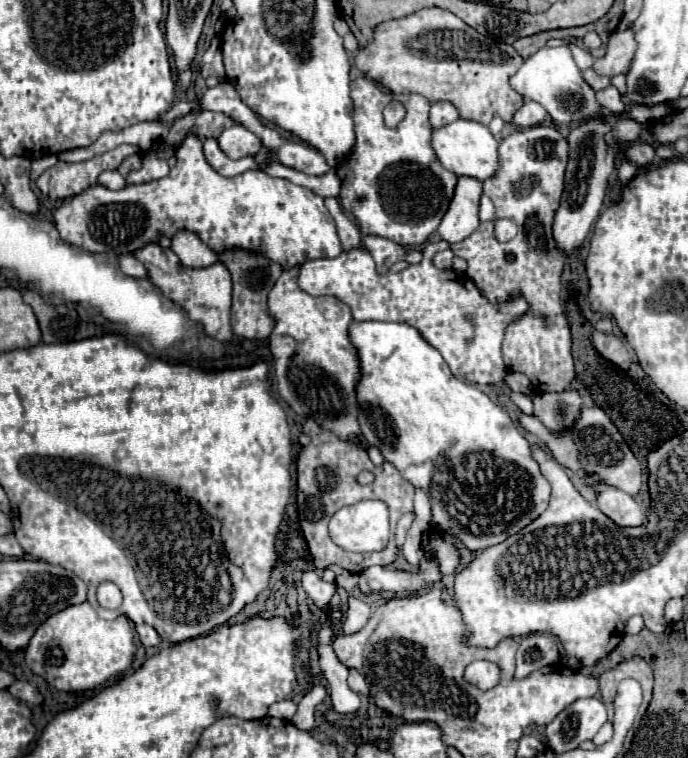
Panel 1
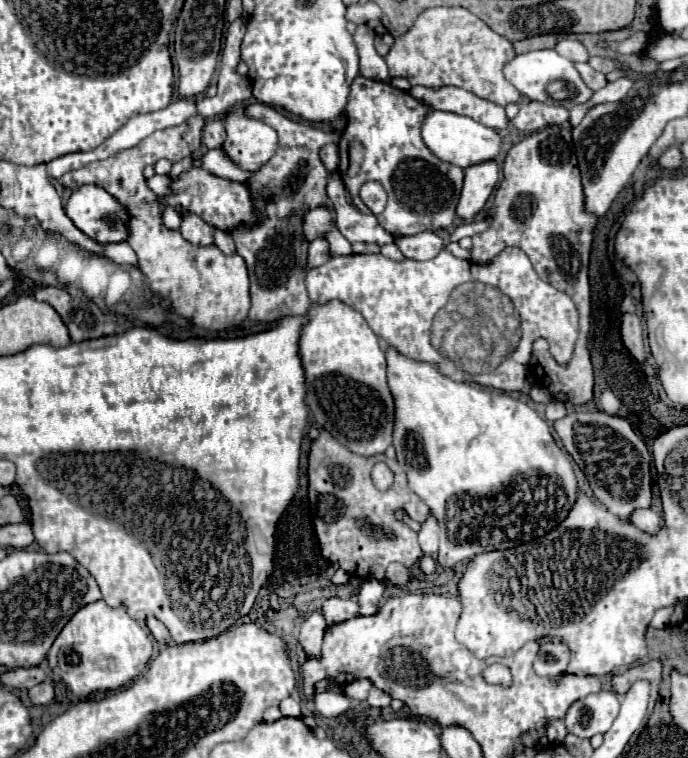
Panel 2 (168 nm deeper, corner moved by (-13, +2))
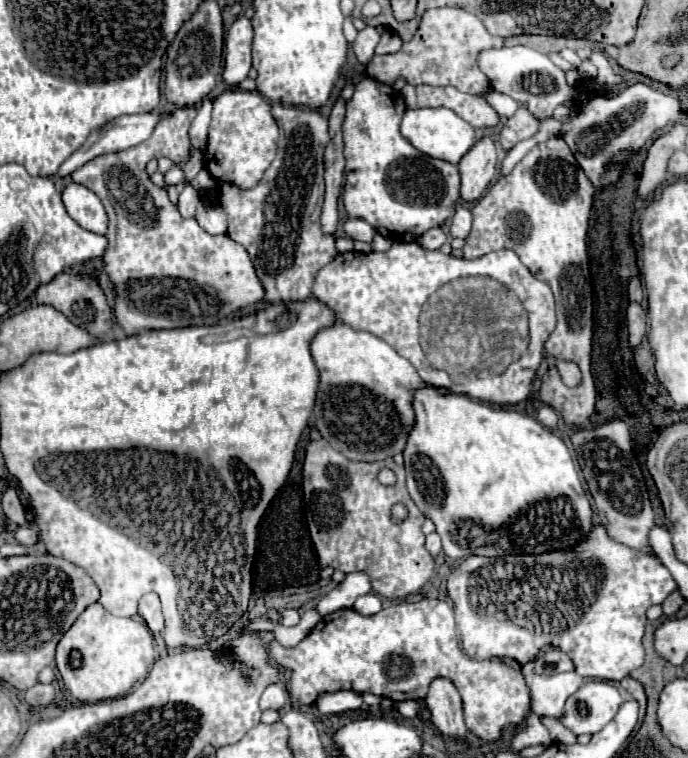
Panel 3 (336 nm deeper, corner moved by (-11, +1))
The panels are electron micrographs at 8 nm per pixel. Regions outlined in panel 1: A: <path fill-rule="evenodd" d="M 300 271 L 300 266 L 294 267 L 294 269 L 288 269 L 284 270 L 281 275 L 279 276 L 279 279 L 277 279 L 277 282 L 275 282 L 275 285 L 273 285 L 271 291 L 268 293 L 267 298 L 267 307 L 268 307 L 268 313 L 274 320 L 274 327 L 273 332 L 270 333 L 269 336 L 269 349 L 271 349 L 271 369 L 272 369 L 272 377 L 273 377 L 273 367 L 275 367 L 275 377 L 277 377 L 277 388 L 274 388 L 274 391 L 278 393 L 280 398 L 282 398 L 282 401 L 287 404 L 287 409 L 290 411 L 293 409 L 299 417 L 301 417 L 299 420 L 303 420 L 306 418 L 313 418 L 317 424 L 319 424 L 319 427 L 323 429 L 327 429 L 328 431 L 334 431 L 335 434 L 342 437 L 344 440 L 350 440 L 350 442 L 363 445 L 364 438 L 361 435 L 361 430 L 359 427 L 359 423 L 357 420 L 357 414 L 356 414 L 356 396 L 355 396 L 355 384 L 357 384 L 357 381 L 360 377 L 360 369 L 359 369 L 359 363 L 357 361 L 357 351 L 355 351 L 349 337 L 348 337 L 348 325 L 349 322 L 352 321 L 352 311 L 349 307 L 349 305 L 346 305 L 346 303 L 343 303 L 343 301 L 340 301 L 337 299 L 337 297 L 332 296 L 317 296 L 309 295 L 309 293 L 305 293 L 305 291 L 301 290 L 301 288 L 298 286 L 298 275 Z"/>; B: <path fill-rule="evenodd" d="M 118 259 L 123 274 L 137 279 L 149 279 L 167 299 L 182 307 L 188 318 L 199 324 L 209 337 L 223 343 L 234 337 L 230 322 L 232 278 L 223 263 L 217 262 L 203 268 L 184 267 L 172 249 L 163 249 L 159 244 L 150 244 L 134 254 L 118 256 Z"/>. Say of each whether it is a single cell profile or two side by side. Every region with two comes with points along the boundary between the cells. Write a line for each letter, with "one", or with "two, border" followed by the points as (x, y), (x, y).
A: one
B: two, border (134, 254), (146, 269), (148, 278)

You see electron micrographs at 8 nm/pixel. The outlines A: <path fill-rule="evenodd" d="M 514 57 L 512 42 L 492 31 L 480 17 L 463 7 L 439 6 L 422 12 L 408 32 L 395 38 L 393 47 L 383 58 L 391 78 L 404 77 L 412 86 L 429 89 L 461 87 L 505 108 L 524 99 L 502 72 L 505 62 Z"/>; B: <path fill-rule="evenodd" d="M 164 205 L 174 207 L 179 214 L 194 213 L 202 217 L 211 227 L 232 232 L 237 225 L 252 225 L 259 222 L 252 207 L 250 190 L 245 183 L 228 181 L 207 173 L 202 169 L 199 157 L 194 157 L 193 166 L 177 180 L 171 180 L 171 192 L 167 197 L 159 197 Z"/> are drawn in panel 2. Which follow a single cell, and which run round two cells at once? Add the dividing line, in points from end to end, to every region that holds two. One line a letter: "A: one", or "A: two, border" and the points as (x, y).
A: one
B: one

